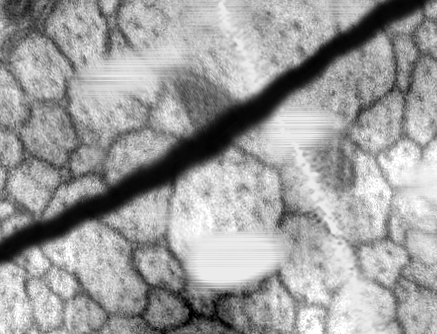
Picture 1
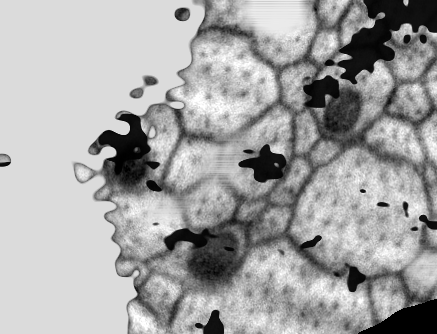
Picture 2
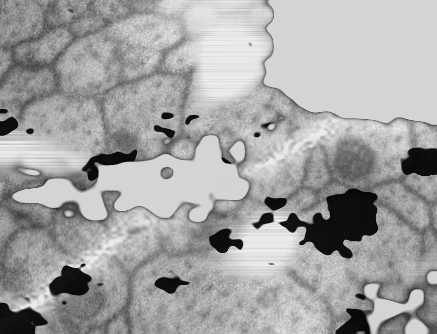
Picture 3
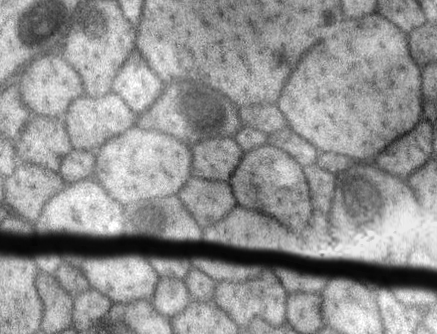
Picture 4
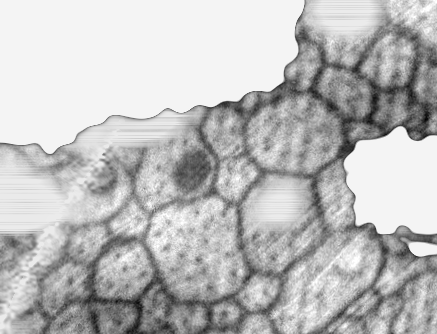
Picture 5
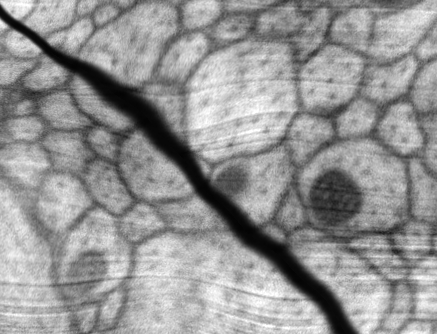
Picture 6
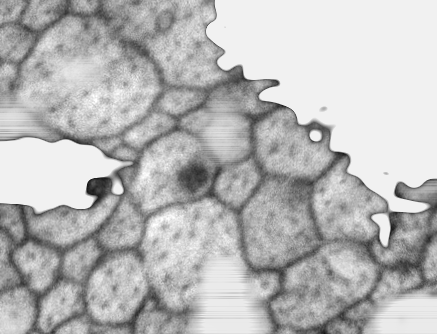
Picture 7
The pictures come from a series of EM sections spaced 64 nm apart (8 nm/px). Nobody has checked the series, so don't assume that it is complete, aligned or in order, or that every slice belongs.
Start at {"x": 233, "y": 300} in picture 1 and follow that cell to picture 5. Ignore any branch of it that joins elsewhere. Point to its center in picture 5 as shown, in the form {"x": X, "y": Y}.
{"x": 157, "y": 309}

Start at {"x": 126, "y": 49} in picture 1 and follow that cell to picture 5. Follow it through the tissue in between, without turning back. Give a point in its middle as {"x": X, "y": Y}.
{"x": 296, "y": 69}

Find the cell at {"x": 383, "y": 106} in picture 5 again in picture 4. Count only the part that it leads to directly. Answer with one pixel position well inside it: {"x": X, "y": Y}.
{"x": 46, "y": 141}

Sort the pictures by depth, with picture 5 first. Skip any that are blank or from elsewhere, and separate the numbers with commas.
5, 6, 7, 3, 4, 2, 1

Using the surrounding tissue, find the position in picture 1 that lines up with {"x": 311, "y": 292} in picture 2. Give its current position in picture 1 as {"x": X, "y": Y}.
{"x": 278, "y": 53}

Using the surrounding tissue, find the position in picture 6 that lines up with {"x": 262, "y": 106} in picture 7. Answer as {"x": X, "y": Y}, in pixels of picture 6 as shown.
{"x": 188, "y": 202}

